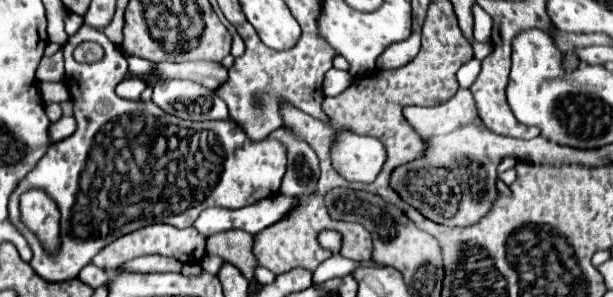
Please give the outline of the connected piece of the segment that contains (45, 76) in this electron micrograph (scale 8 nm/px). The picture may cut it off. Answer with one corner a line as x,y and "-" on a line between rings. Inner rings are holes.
60,49
53,56
44,55
35,72
35,80
37,82
59,82
63,80
65,70
63,70
63,51

